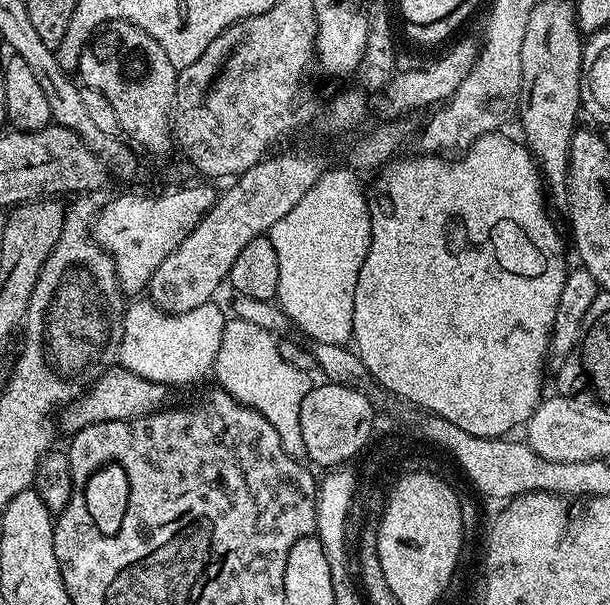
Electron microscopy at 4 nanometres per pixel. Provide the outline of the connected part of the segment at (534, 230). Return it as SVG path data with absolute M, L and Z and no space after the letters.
M498 131L488 133L473 141L468 149L464 150L454 161L448 161L445 155L420 155L421 157L405 157L402 161L393 159L380 170L381 178L377 181L373 193L371 189L371 200L369 201L369 218L371 219L371 239L369 240L369 250L363 259L363 267L359 271L359 279L355 283L355 303L353 304L353 335L352 344L355 346L355 352L365 364L366 371L370 373L372 380L380 385L387 394L394 397L402 397L405 401L410 401L411 406L426 414L441 416L456 427L462 428L470 435L504 438L512 429L520 430L528 421L529 416L536 411L539 402L542 400L541 393L541 372L547 369L547 358L549 355L549 337L552 335L553 324L555 323L555 311L559 304L559 297L563 292L567 266L565 267L565 245L561 242L561 233L553 226L553 221L549 218L549 213L545 210L547 206L547 193L543 188L541 174L537 172L537 163L529 150L525 148L520 140L512 141L509 137L504 137L504 132Z

